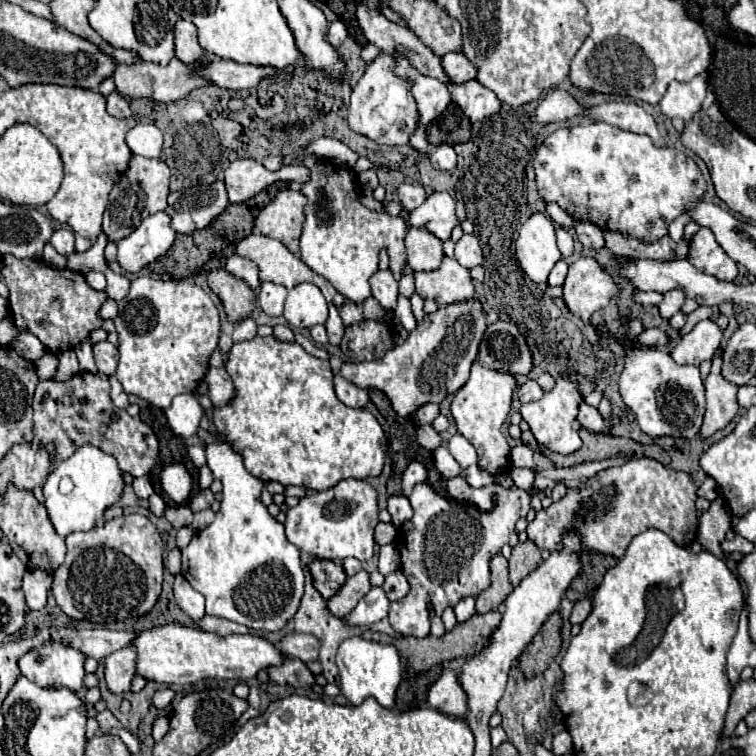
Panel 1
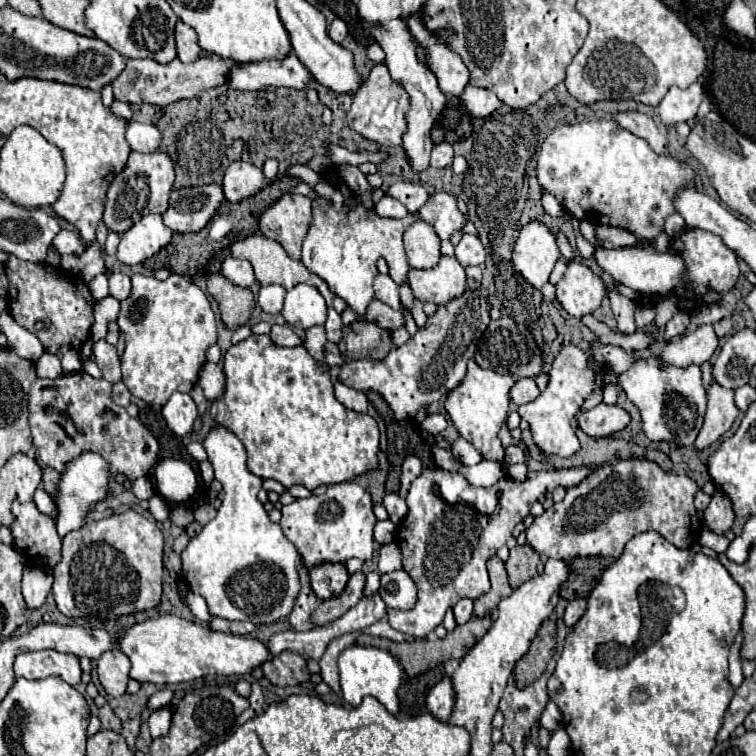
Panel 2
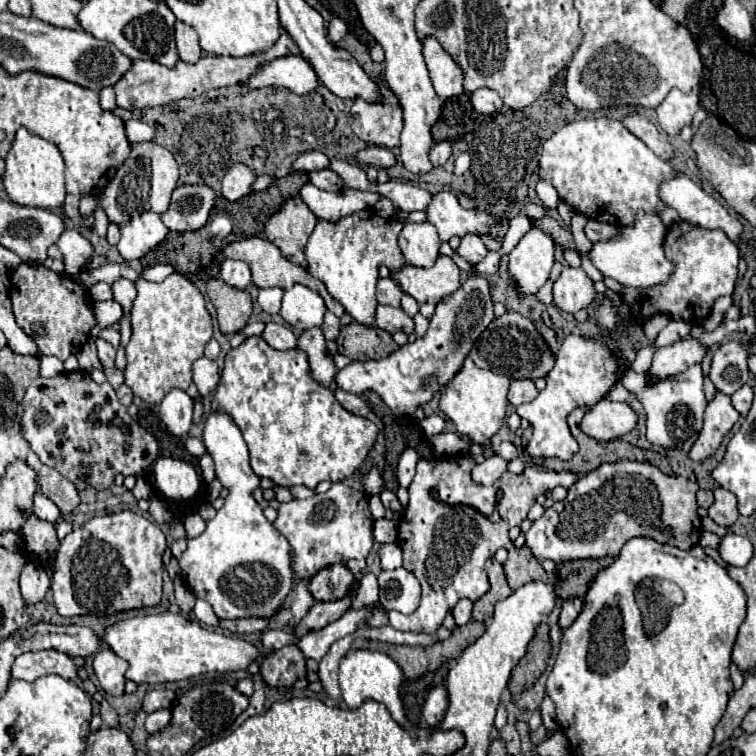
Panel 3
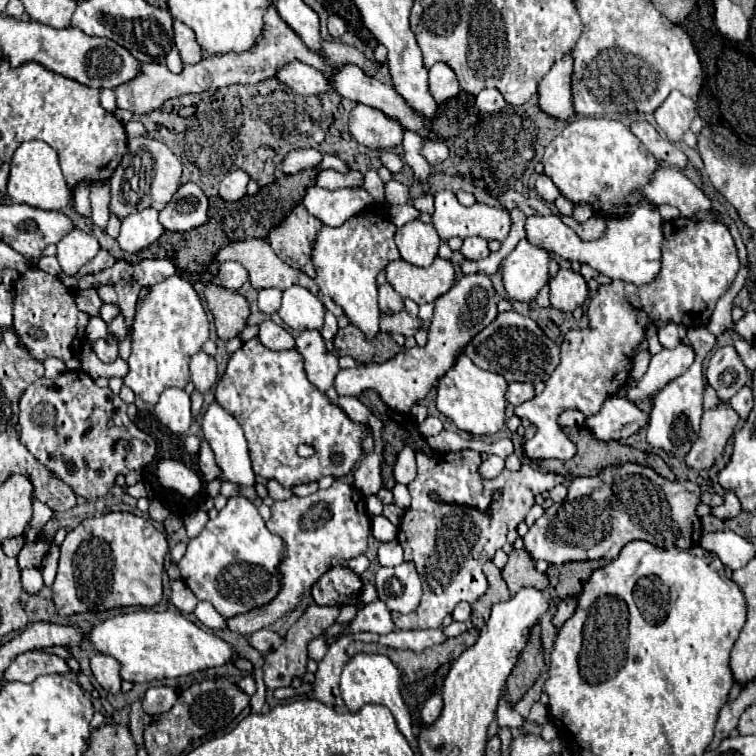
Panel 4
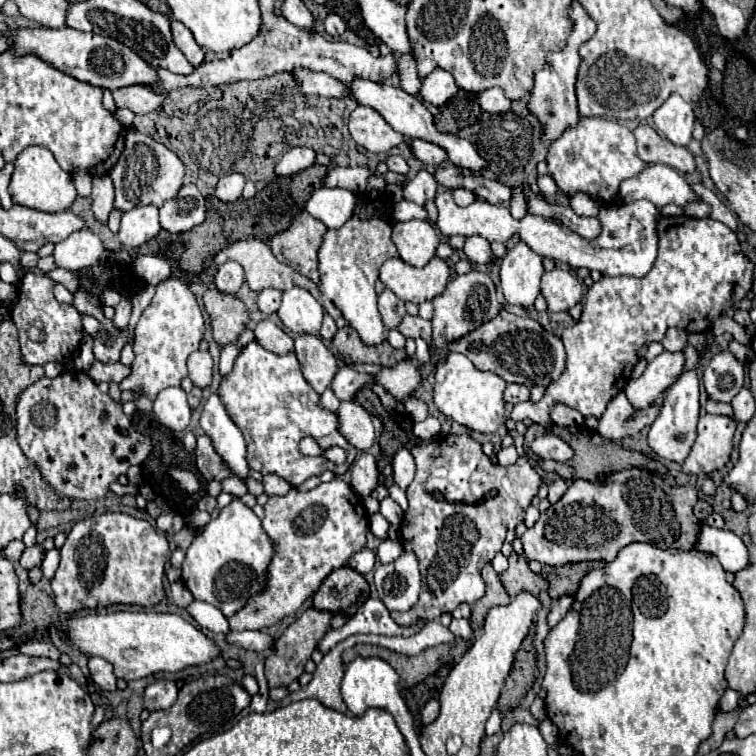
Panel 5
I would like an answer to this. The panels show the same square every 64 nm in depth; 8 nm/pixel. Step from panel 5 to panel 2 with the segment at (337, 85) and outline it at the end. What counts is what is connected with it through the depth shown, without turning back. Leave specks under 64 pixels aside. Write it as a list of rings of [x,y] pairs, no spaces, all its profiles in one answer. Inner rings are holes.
[[[290,54],[282,60],[262,60],[238,66],[230,72],[230,86],[238,90],[264,90],[270,86],[286,86],[294,90],[304,90],[312,82],[310,70]]]

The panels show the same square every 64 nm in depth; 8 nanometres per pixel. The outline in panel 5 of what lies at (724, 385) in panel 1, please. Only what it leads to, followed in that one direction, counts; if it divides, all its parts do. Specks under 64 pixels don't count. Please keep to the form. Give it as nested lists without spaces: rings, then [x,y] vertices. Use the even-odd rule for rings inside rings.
[[[704,414],[698,422],[698,438],[690,450],[690,456],[684,460],[682,470],[696,476],[722,470],[730,462],[734,450],[734,430],[736,420]]]

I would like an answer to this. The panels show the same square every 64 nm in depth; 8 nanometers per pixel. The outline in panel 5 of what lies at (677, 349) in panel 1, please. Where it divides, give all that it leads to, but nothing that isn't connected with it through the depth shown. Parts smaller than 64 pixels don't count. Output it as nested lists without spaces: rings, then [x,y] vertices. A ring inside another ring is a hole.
[[[664,350],[660,356],[656,356],[646,366],[640,378],[630,380],[624,386],[624,392],[634,410],[644,410],[652,406],[658,400],[658,396],[662,396],[676,382],[676,378],[682,374],[682,366],[684,366],[684,354],[680,352],[670,354]]]

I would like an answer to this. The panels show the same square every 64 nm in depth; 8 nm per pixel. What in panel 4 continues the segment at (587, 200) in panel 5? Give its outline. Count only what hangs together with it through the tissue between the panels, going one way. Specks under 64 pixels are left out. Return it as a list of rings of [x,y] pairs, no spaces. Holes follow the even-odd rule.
[[[574,204],[574,212],[572,212],[572,216],[578,220],[578,222],[586,222],[588,218],[592,218],[594,216],[594,210],[592,210],[592,206],[590,204]]]

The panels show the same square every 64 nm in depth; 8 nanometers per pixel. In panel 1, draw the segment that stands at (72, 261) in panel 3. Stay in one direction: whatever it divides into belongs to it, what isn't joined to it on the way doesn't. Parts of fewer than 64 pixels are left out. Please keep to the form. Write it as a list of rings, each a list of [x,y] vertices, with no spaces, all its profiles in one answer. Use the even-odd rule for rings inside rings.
[[[60,228],[52,234],[50,244],[56,248],[58,254],[72,254],[74,252],[74,232],[70,228]]]

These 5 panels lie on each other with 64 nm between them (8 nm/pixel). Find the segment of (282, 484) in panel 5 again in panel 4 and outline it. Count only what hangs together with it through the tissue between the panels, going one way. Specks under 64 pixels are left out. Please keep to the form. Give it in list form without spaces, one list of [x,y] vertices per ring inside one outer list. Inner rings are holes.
[[[268,480],[268,484],[266,484],[266,488],[268,488],[268,496],[272,498],[272,500],[286,500],[286,498],[290,498],[292,496],[292,490],[290,488],[284,488],[278,480]]]

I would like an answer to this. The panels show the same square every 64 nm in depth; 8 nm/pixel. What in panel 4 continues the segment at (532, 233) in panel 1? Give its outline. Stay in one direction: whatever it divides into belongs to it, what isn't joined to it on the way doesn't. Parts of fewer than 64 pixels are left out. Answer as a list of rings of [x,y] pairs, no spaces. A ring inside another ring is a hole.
[[[526,238],[502,262],[502,280],[506,294],[516,302],[532,302],[536,294],[548,284],[550,254],[532,246]]]

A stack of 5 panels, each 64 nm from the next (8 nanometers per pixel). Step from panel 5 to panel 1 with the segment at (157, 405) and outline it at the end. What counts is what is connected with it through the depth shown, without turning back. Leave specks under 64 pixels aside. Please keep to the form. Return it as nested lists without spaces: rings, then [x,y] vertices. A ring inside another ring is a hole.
[[[192,394],[174,396],[170,408],[166,410],[168,426],[174,430],[174,434],[178,434],[182,438],[196,434],[202,414],[204,414],[204,410],[200,408],[198,400]]]

